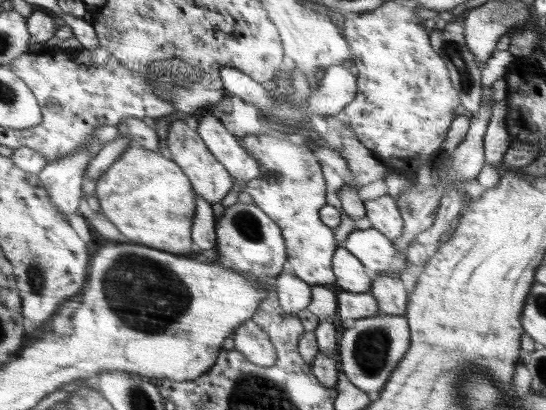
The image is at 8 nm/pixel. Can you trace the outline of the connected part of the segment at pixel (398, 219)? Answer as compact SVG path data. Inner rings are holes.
M382 195L373 201L365 202L366 217L371 221L371 227L383 233L388 239L396 239L403 230L403 219L399 212L396 201L391 196Z

